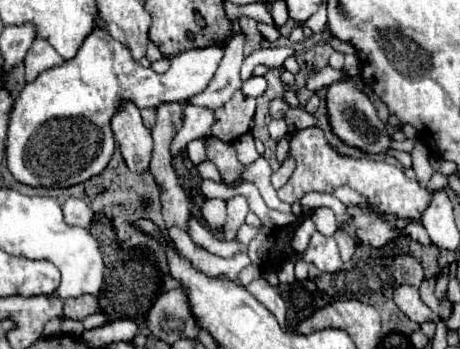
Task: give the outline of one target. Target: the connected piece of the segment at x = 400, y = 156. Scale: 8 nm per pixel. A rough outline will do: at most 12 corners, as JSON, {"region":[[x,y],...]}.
{"region":[[361,75],[327,87],[333,133],[365,153],[385,153],[403,167],[411,155],[391,147],[387,123],[359,91]]}

